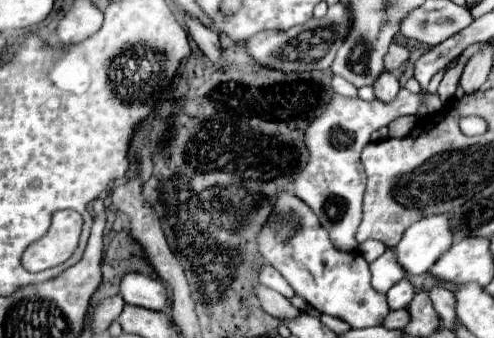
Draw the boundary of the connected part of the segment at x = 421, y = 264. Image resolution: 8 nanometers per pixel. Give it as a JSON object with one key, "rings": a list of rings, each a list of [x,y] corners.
{"rings":[[[439,213],[419,219],[405,231],[395,251],[401,267],[405,267],[409,275],[429,271],[429,267],[453,245],[453,229],[449,223],[451,215]]]}

